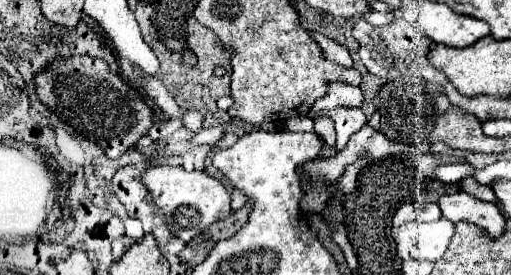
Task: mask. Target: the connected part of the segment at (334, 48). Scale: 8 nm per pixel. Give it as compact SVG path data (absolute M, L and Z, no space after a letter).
M316 31L312 33L312 37L320 45L322 55L326 59L330 59L330 61L334 61L334 63L338 63L342 67L352 67L352 57L350 57L350 53L348 53L346 47L342 47L340 43L336 43L330 37L324 37L322 33L316 33Z

